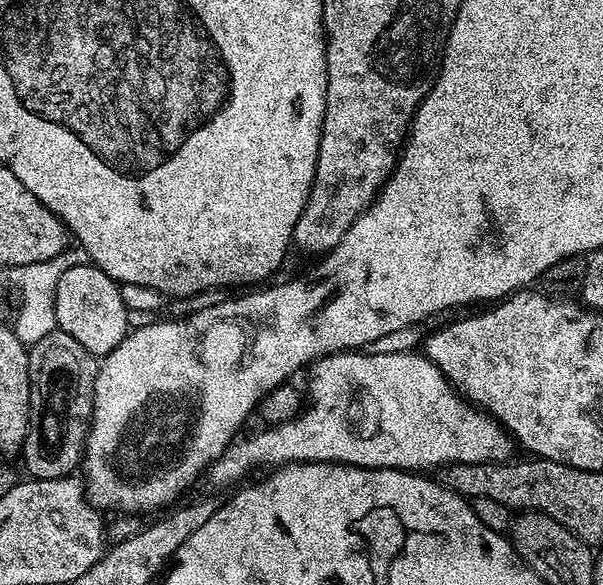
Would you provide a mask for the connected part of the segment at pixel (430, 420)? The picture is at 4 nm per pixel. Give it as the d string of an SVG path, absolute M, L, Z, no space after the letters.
M348 351L345 353L329 353L326 357L319 357L312 361L307 373L307 393L305 389L306 404L292 420L285 420L279 424L272 424L270 427L263 427L260 433L252 437L240 436L227 446L226 451L209 466L209 478L215 485L238 486L243 476L250 471L251 465L271 465L267 467L282 467L296 463L318 461L320 463L342 463L345 465L356 465L362 469L401 469L404 471L431 471L436 467L452 465L455 461L461 463L485 463L486 461L505 461L512 456L511 453L517 449L516 442L510 433L491 416L490 413L468 403L457 392L456 386L448 381L445 374L419 351L404 352L397 354L369 354L366 351Z

